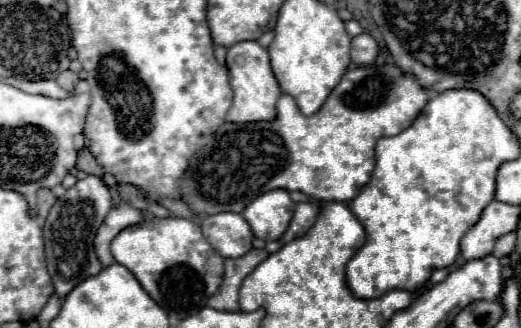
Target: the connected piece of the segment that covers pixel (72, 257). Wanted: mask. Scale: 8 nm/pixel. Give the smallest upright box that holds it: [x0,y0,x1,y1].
[43,176,113,294]

